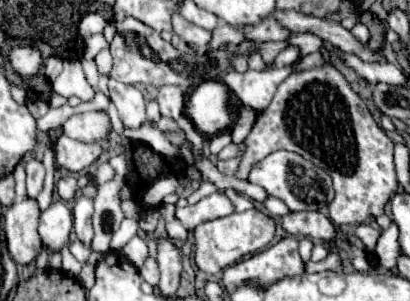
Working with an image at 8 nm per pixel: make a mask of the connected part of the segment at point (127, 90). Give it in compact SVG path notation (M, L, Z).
M112 78L108 82L108 88L110 88L110 100L118 108L118 114L120 114L120 120L124 122L124 126L128 126L128 128L142 126L146 122L142 90L136 86L112 80Z

